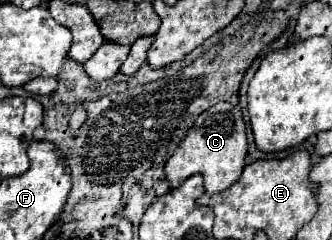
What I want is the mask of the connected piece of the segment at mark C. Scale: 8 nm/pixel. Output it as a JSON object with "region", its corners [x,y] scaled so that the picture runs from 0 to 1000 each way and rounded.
{"region":[[[669,421],[614,463],[608,479],[596,479],[584,529],[560,554],[542,613],[494,688],[494,738],[506,746],[512,779],[542,779],[566,738],[602,721],[614,738],[614,796],[627,813],[645,813],[705,771],[723,746],[735,688],[741,688],[741,513],[729,496],[717,438]]]}

